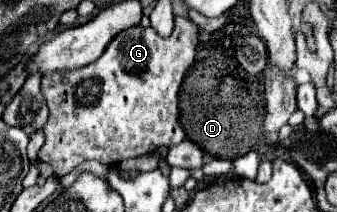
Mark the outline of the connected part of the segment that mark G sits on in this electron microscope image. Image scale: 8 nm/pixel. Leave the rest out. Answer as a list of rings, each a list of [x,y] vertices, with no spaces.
[[[175,17],[175,27],[169,37],[161,37],[153,27],[135,25],[121,31],[91,65],[77,69],[75,73],[63,73],[63,77],[43,77],[41,93],[49,107],[49,119],[43,127],[45,143],[39,151],[39,161],[51,165],[57,177],[65,177],[83,161],[95,159],[105,165],[117,165],[123,159],[149,155],[163,145],[179,145],[185,139],[179,125],[179,91],[185,73],[195,61],[197,43],[199,27],[187,17]]]

